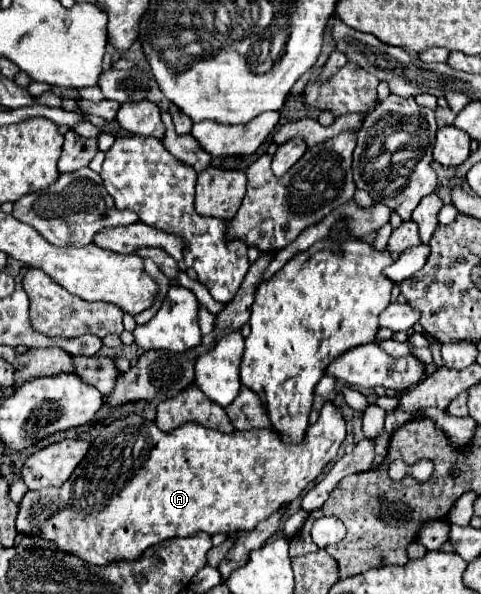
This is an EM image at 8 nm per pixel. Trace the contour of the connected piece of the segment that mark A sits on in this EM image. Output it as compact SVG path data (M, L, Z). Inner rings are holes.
M329 402L321 408L315 426L309 426L299 444L281 440L275 430L235 430L223 434L205 428L197 422L187 422L179 428L163 432L155 422L137 412L129 412L109 426L91 442L85 460L75 468L59 488L29 490L17 514L17 532L37 534L53 540L59 550L73 552L85 562L103 566L115 560L135 560L149 546L175 536L193 536L195 532L231 534L235 530L251 530L257 522L271 516L285 502L295 500L337 456L337 450L347 434L345 416Z

